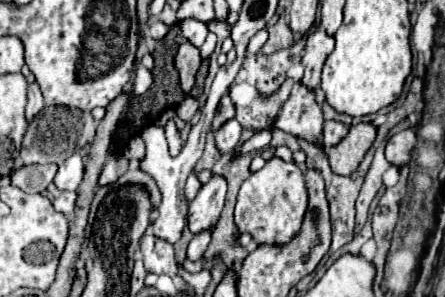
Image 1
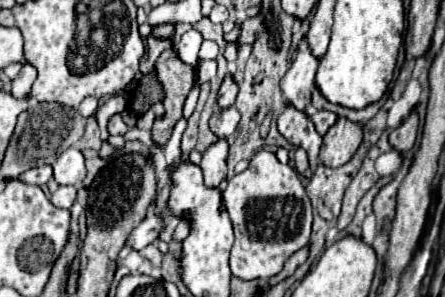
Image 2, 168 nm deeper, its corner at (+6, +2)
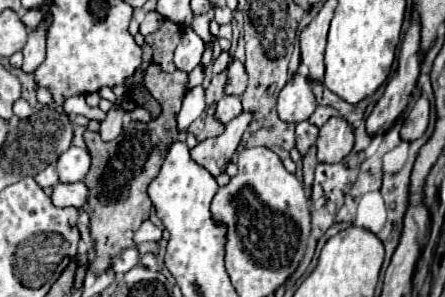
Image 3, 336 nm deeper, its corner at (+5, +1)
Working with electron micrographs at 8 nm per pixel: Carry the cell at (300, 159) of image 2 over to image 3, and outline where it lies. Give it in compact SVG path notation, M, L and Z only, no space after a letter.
M303 120L297 124L297 150L301 152L301 156L305 156L309 146L315 144L317 134L319 134L319 128L313 126L309 120Z

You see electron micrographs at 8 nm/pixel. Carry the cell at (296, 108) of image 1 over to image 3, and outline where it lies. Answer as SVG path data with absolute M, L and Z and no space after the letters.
M311 148L305 156L303 156L303 188L305 194L311 194L311 184L313 184L313 170L317 166L317 158L315 158L315 148Z

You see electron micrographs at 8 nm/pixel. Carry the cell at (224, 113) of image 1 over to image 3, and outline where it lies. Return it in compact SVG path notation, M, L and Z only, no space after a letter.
M233 60L227 68L227 86L225 86L225 92L227 94L235 94L235 96L241 96L247 88L247 72L245 72L245 66L243 62L239 60Z

